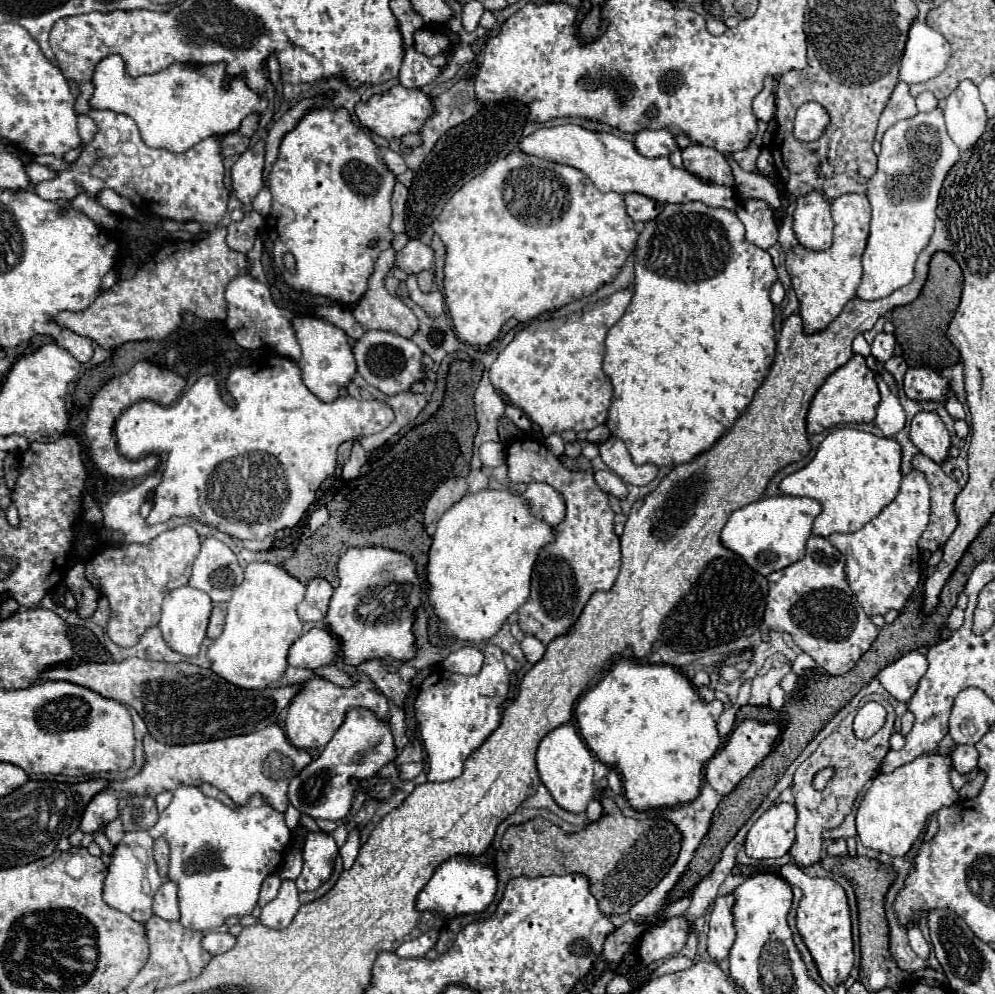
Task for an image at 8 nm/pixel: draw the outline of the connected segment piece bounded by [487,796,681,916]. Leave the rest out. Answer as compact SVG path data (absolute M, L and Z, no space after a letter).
M605 796L601 806L601 818L575 834L565 834L545 818L531 818L529 822L509 826L496 853L499 890L487 916L493 914L495 904L501 900L505 884L517 876L537 878L549 874L585 874L593 886L593 896L597 898L601 912L609 916L627 912L631 902L639 902L653 886L657 886L675 864L681 850L681 832L677 826L665 818L635 820L621 816L613 796Z

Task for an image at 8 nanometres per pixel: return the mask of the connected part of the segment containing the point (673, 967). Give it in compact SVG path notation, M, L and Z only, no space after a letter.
M671 956L669 960L665 960L661 966L657 966L651 972L651 978L663 976L663 974L671 974L671 972L679 972L679 970L687 970L689 966L693 966L693 960L687 956Z

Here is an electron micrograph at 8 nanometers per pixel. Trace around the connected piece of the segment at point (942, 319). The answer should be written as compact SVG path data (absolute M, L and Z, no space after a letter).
M935 252L929 264L929 278L921 294L905 306L891 312L891 322L895 324L895 338L903 348L903 358L909 366L929 366L937 372L959 362L957 348L947 338L947 324L951 322L963 290L963 272L959 264L947 252Z

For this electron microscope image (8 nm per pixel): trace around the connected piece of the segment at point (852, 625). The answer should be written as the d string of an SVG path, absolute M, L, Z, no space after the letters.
M811 536L807 540L805 556L799 562L769 574L767 582L765 624L769 630L789 632L793 642L827 674L849 672L879 634L847 584L843 554L823 536Z

